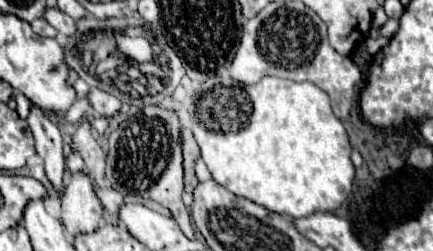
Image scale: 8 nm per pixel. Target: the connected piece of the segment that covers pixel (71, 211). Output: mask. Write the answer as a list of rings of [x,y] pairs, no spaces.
[[[74,172],[62,196],[62,222],[68,234],[94,232],[102,224],[102,202],[94,192],[92,178]]]

